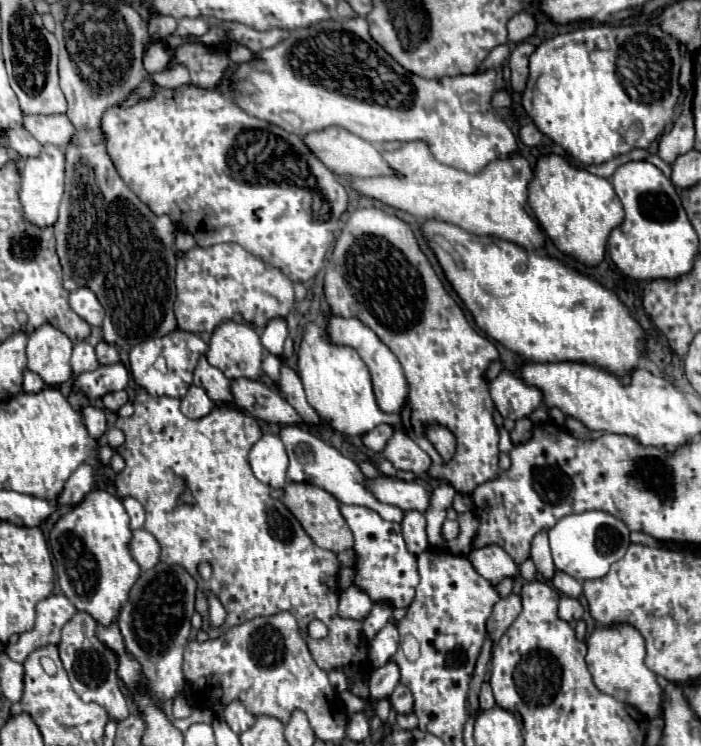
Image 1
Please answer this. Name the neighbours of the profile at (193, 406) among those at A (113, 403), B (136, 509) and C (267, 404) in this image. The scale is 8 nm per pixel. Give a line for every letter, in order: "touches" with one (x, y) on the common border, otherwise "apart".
A: apart
B: apart
C: apart

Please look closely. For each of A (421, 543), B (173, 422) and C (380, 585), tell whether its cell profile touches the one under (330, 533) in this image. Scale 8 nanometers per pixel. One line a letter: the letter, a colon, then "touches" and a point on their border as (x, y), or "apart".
A: apart
B: touches (305, 530)
C: touches (347, 525)

